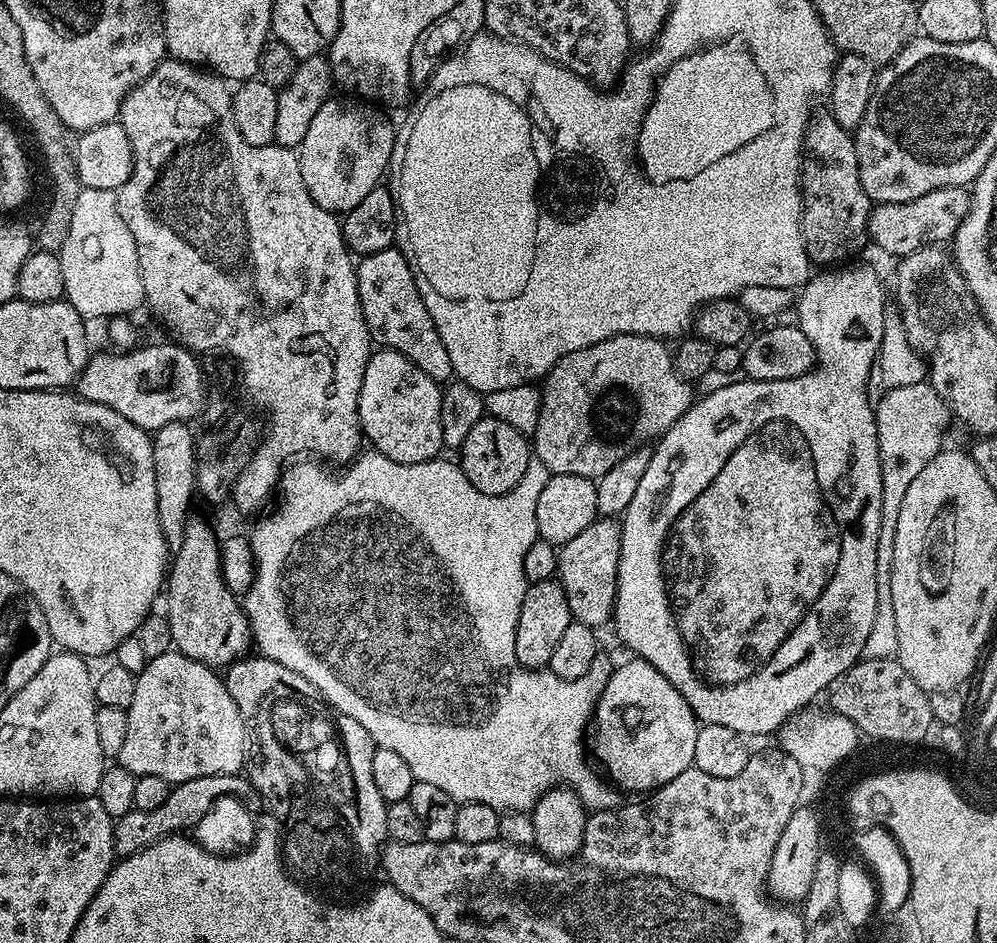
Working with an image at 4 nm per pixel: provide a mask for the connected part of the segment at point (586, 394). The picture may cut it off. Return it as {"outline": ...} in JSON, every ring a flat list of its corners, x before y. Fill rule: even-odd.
{"outline":[[622,334,614,338,606,338,602,342,594,342,594,346,574,350,574,354,566,354,548,371,548,375,543,377,542,385,544,384,544,388,542,386,540,392,540,413,534,431,534,456,535,459,543,462,551,475,574,474,595,482,606,474,606,470,614,470,614,466,618,462,622,462,622,458,626,458,630,453,635,452,637,448,647,445,649,443,647,440,653,439,652,441,655,441,663,436,664,433,670,430,670,426,674,426,674,422,678,422,678,418,682,418,682,414,686,414,686,410,694,402,694,388,689,381,683,380,676,373,676,367,672,361,673,353,664,344,667,343,655,336]]}

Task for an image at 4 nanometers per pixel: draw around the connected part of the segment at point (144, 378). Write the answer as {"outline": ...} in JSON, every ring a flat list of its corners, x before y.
{"outline":[[171,343,109,350,97,356,95,353,80,372,79,395,122,414,122,418,134,422,134,426,149,434,162,426,170,426,170,422,195,421,200,415,205,393,201,361,189,349]]}

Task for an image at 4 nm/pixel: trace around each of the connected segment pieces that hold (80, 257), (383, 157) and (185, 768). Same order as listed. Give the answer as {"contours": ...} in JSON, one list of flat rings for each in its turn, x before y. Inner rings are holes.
{"contours":[[[81,187,74,202,74,218,70,218,70,234,66,234,66,242,58,251,58,255,62,262,64,296,68,303,74,306,74,310,78,310,78,314,89,321,127,317,139,304,141,307,145,303,134,234,126,230,126,222,122,222,122,214,118,214,116,192]],[[330,98,314,114,310,121,310,130,302,138,298,155,302,166,302,182,310,190,310,198,322,210,347,214,381,183,384,171,392,160,392,151,397,151,396,132,392,124,371,103,356,98,336,100]],[[169,650,169,652,164,652,161,654,161,656,154,657,153,655,151,659,147,661,145,668,141,670,139,675,137,675,136,685,134,686,134,702,130,702,130,706,126,711,128,713,128,721,126,722,126,739,123,742,122,750,120,751,118,757,118,764,119,767,125,768,126,770,130,770,131,772,133,772,136,777,153,776,154,778,162,778,168,784,175,786,177,784,181,784,182,782,190,782,190,778,202,778,203,776,235,776,241,771,240,767,242,767,243,764,246,764,246,758,244,762,244,735,246,735,246,729,244,726,244,719,242,718,242,714,238,710,238,706,234,706,234,698,230,694,227,683,225,683,225,681,222,679,221,673,217,671,215,667,208,667,208,665,203,664,201,660,195,660,194,658,190,658,189,656,184,656,182,655,182,653,175,650]]]}

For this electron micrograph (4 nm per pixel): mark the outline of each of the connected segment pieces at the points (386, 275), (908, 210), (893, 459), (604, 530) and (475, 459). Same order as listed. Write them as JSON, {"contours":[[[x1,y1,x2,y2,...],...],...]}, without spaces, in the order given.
{"contours":[[[399,247,378,250,363,257,356,264,356,285,368,333,381,349,402,354,431,380,448,382,453,379,450,354,446,354,446,346,442,346,442,338,438,338,434,318,430,318,426,302,422,302,408,257]],[[953,186,950,188,939,188,930,190,930,194,922,194,922,198,910,202,898,202,897,204,876,204,868,216,868,240,884,252,889,252,895,258,909,256,914,250,927,248,929,244,940,244,951,241,956,235,958,226,968,216,968,202,970,196,963,187]],[[925,382,914,386,898,386,887,389,883,393,880,404,875,405,876,429,878,430,878,450,880,451,880,473,882,474,882,530,878,534,878,546,884,550,884,562,894,562,894,530,898,530,898,510,906,498,906,490,910,490,910,482,918,478,918,474,945,447,944,431,948,428,950,413,944,400]],[[598,518,559,549,556,571,562,590,566,590,566,602,570,602,570,614,575,623,600,630,604,623,612,620,619,561,620,524,612,518]],[[485,415,484,419,470,430,466,442,458,449,458,467,464,471,466,478,482,494,487,496,509,495,522,482,522,474,526,474,526,466,530,459,530,440,523,432,514,426,492,415]]]}

